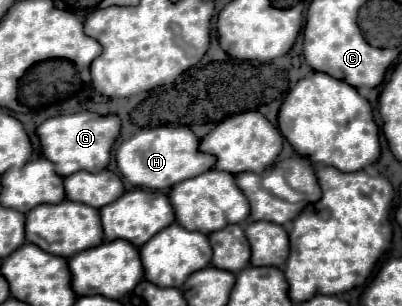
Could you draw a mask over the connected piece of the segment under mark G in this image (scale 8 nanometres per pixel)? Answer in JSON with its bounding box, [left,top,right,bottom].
[38,112,120,176]

